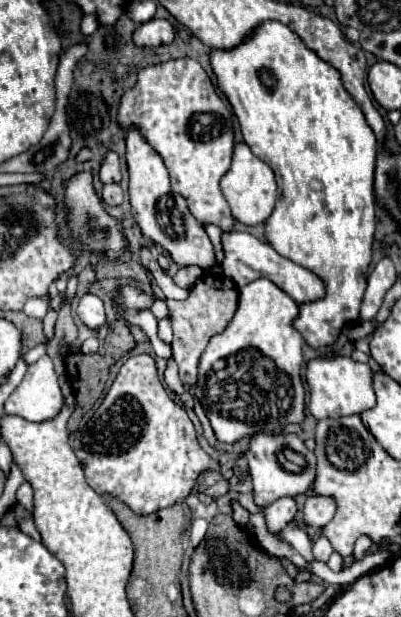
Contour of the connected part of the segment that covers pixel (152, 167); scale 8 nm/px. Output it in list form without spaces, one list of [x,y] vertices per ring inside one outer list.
[[[137,129],[127,131],[127,167],[129,167],[129,197],[133,207],[133,217],[141,227],[141,233],[149,237],[153,243],[161,245],[173,263],[181,267],[197,265],[203,271],[221,273],[221,265],[215,259],[215,249],[203,231],[203,225],[189,213],[187,205],[177,205],[175,197],[167,197],[171,193],[169,175],[161,155],[147,145]]]

